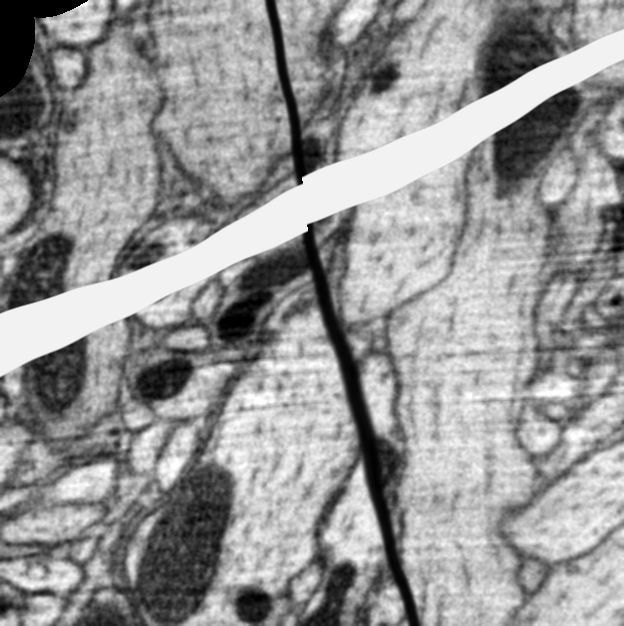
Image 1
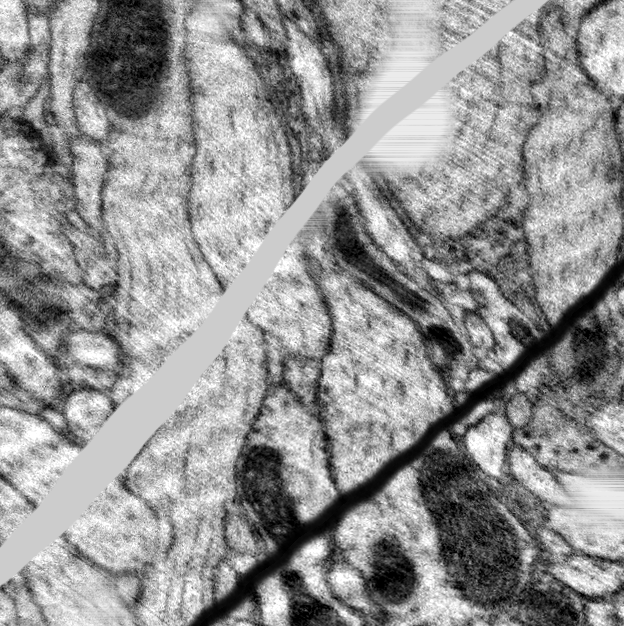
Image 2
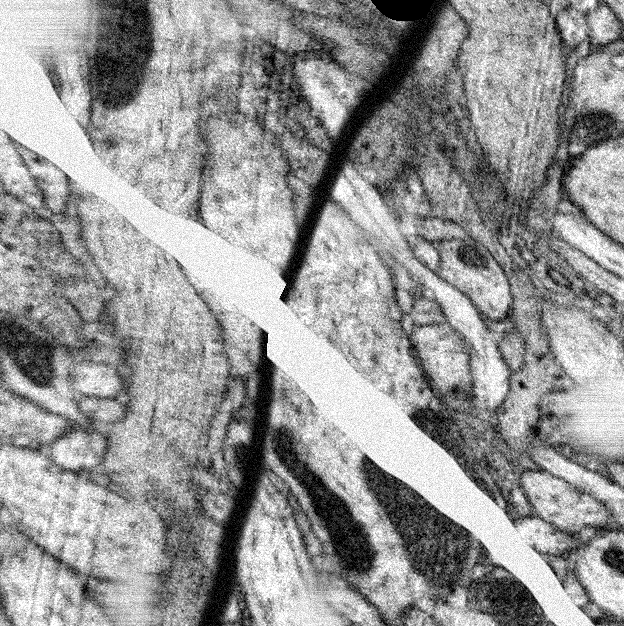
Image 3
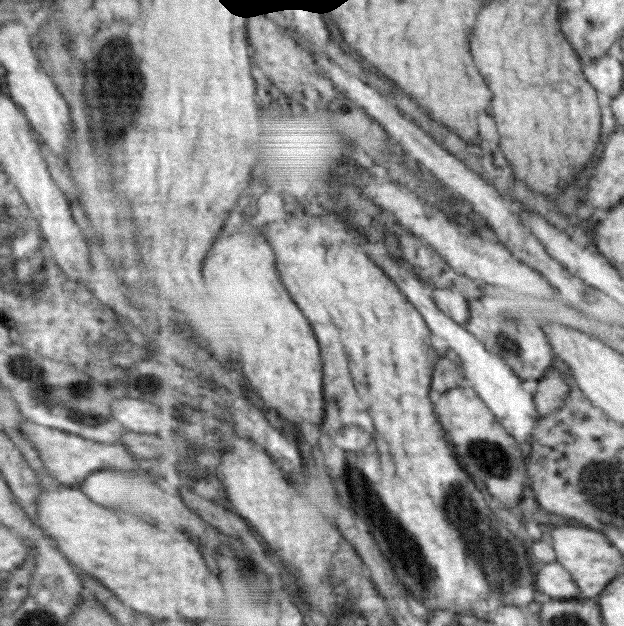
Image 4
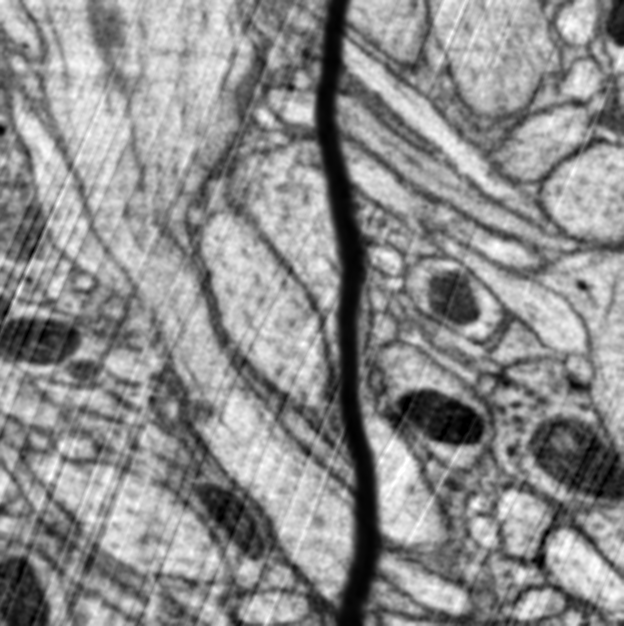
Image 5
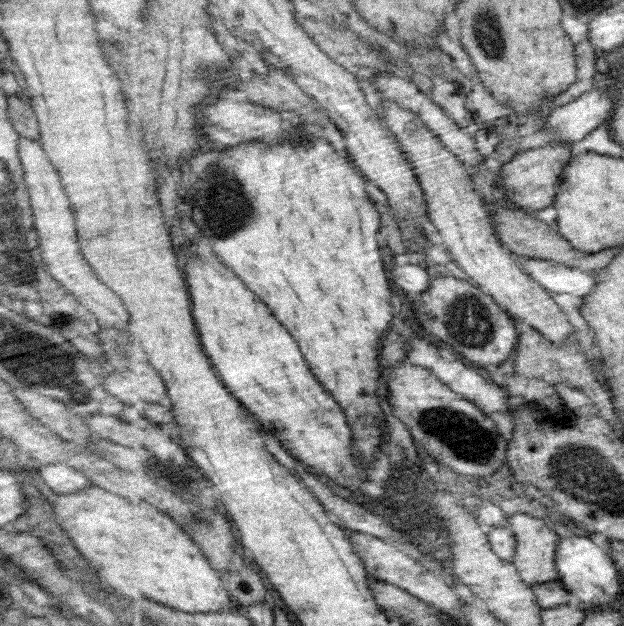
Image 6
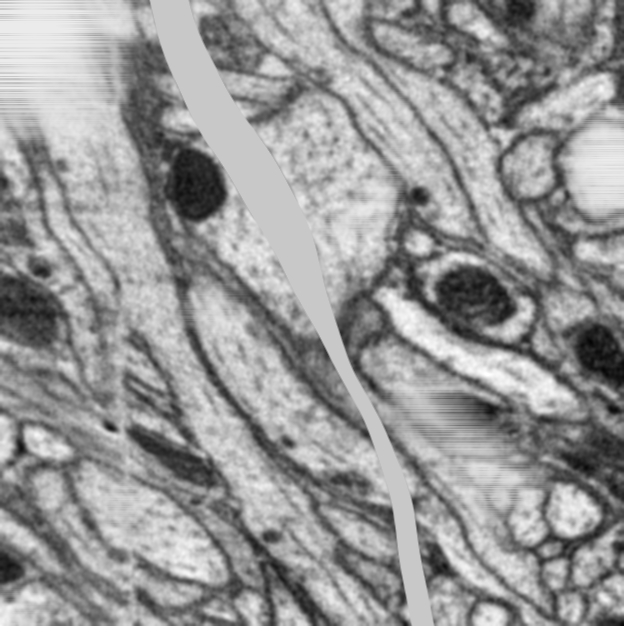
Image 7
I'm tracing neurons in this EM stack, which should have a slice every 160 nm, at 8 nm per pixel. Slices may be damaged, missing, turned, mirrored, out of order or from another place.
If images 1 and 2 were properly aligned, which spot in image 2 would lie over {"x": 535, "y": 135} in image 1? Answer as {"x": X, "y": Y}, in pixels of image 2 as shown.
{"x": 126, "y": 99}

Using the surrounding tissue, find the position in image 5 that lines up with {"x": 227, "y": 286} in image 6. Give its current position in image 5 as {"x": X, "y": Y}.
{"x": 247, "y": 265}

